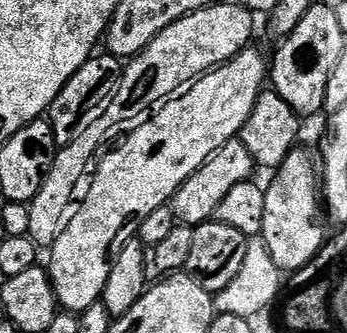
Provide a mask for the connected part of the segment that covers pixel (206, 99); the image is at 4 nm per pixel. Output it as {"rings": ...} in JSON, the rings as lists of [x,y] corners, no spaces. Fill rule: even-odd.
{"rings":[[[255,48],[243,50],[233,56],[232,61],[197,78],[179,96],[167,99],[159,108],[153,109],[143,121],[136,124],[141,126],[131,127],[133,130],[125,136],[124,142],[118,143],[109,154],[99,155],[94,166],[96,182],[88,186],[88,206],[82,207],[80,214],[73,218],[71,215],[65,221],[58,240],[50,248],[52,263],[47,263],[46,266],[48,273],[52,275],[56,301],[65,311],[83,312],[103,299],[106,280],[112,267],[114,247],[121,241],[120,233],[124,230],[125,239],[137,237],[140,222],[146,220],[146,216],[150,216],[154,208],[169,205],[178,188],[186,184],[186,180],[194,176],[194,172],[198,172],[202,164],[206,164],[208,157],[218,152],[218,148],[225,146],[231,138],[239,135],[250,112],[254,112],[254,104],[261,90],[265,89],[269,74],[270,62],[267,57],[264,59]]]}

